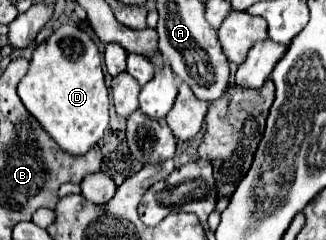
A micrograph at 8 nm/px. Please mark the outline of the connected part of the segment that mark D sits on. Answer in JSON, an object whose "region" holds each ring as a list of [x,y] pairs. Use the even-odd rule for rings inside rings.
{"region":[[[62,24],[36,46],[30,70],[18,84],[18,96],[60,148],[74,156],[86,154],[108,128],[108,88],[102,74],[102,56],[78,24]]]}

